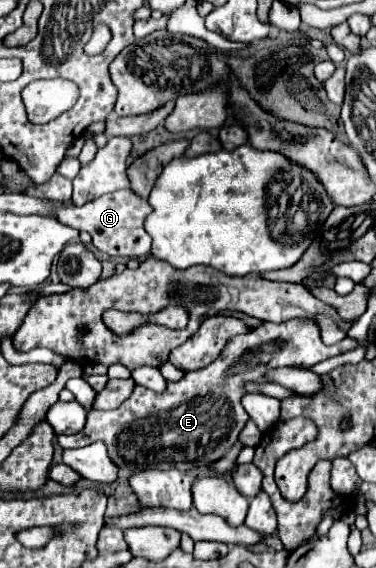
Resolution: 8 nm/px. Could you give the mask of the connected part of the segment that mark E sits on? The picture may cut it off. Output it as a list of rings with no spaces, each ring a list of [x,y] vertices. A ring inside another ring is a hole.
[[[291,319],[287,323],[269,323],[265,321],[257,329],[253,329],[247,335],[237,335],[237,339],[231,339],[219,359],[215,359],[211,365],[199,369],[199,371],[187,371],[183,379],[179,381],[167,381],[165,391],[155,393],[151,389],[145,389],[141,385],[135,385],[133,395],[117,409],[113,411],[89,411],[87,413],[87,423],[83,431],[75,435],[59,435],[57,441],[63,449],[71,447],[85,447],[91,445],[93,441],[103,441],[109,449],[109,457],[119,469],[129,469],[129,471],[145,471],[145,469],[177,469],[177,471],[193,471],[203,465],[211,465],[219,461],[237,441],[239,433],[243,431],[245,423],[249,421],[247,411],[241,407],[241,397],[245,395],[243,385],[247,381],[253,383],[271,383],[265,375],[269,369],[277,367],[297,367],[297,369],[309,369],[333,355],[345,353],[353,349],[357,343],[349,337],[345,337],[337,345],[325,345],[321,341],[321,333],[317,323],[311,323],[311,319]]]

